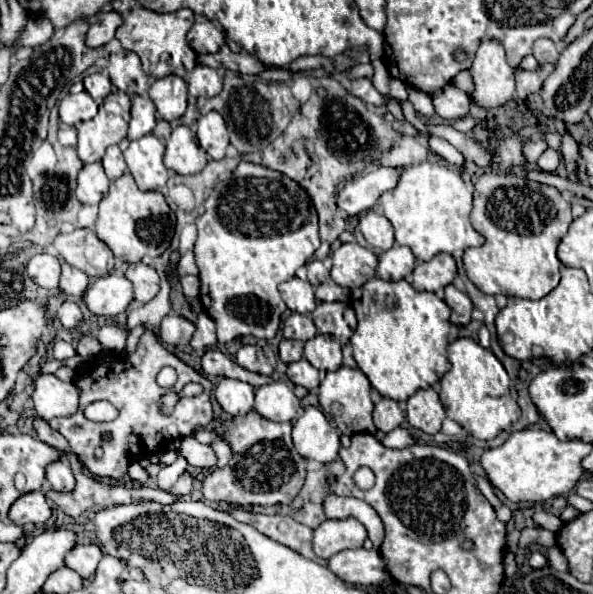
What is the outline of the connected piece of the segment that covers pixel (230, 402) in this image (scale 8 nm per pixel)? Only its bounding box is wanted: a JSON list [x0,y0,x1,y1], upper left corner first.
[215,378,253,416]

